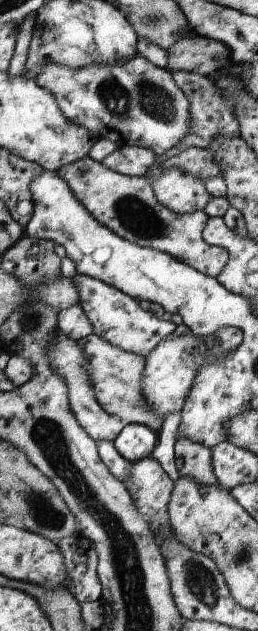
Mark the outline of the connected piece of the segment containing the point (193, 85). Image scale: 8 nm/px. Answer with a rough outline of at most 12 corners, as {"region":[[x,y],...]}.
{"region":[[207,75],[172,78],[189,100],[191,130],[157,156],[146,174],[187,148],[205,149],[215,136],[240,136],[233,102]]}

